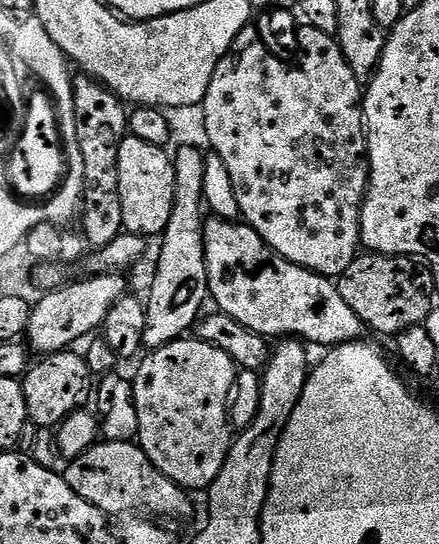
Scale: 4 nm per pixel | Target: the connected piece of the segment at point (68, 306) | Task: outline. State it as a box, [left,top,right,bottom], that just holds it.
[27,274,127,353]

